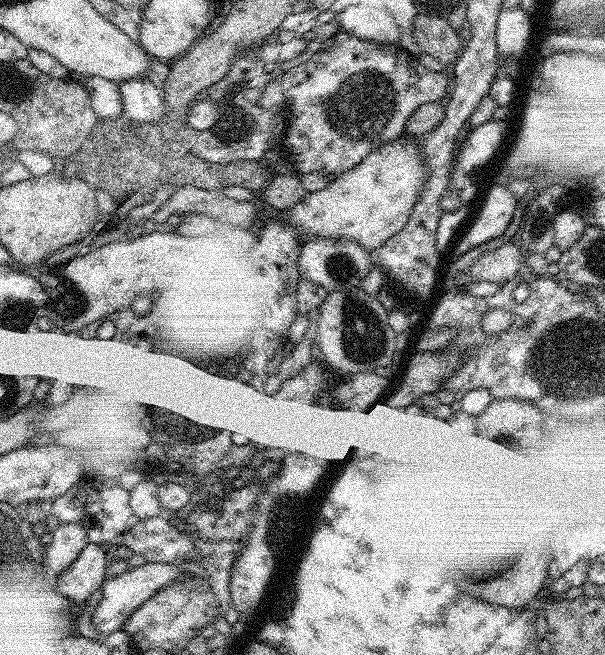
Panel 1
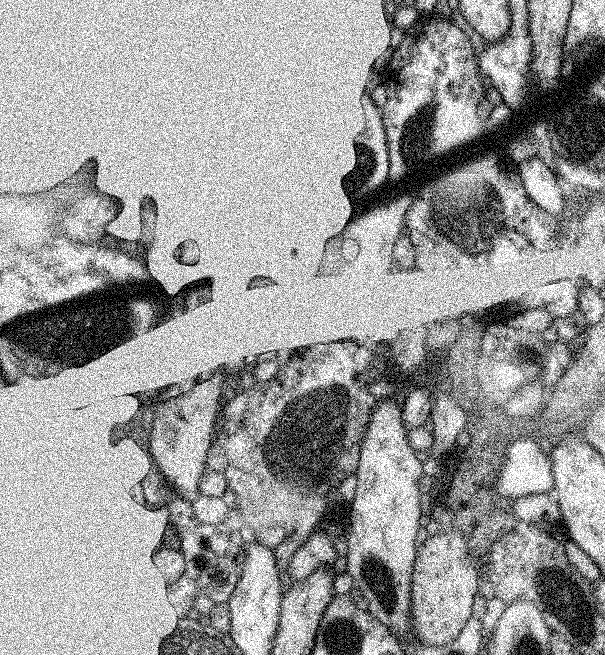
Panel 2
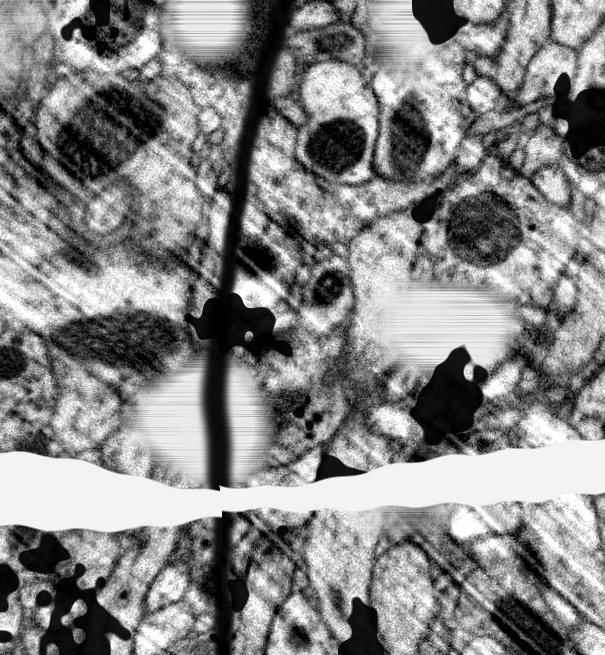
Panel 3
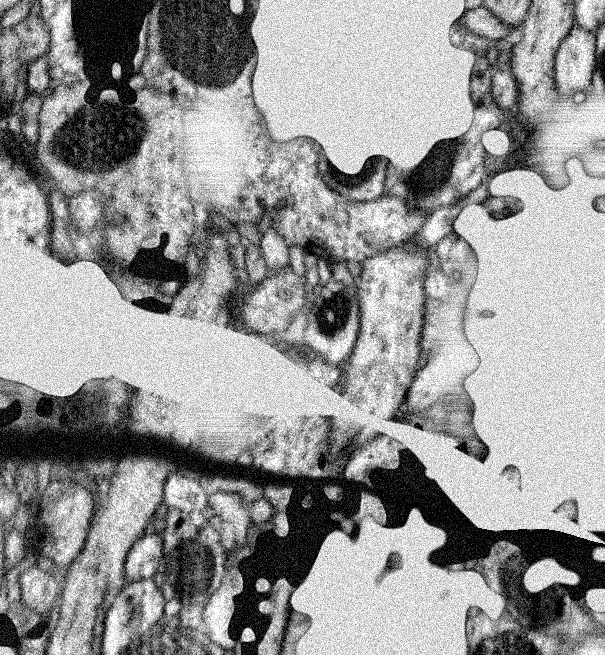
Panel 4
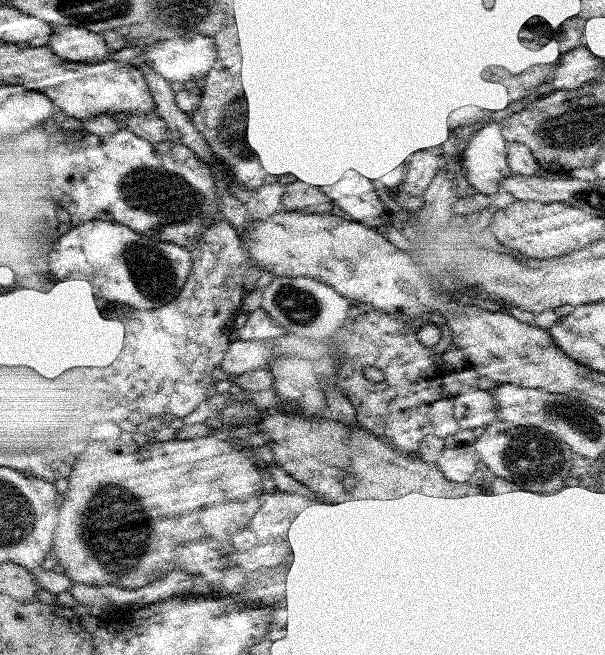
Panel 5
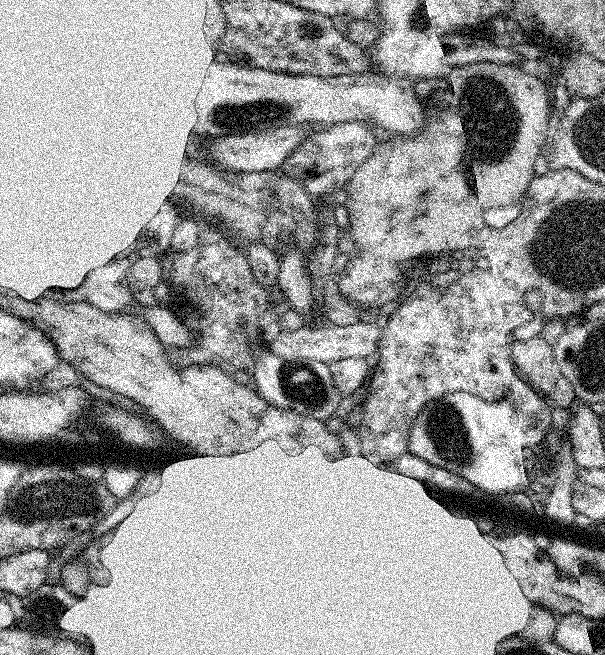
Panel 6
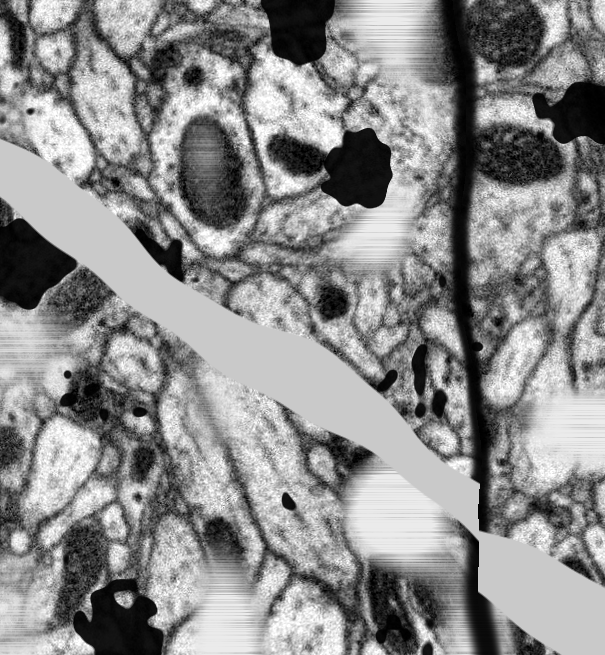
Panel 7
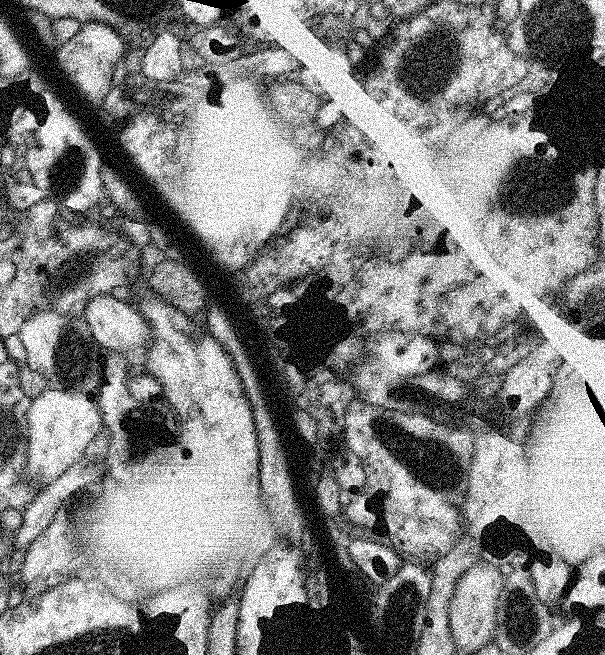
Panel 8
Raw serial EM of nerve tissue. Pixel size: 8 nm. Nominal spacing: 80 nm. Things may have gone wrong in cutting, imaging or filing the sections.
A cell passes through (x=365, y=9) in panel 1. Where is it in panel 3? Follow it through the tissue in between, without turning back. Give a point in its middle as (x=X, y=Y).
(x=551, y=180)

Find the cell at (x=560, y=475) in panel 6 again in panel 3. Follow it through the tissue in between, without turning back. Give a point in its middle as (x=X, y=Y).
(x=487, y=40)

